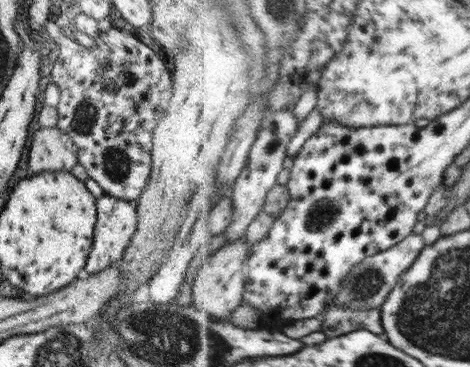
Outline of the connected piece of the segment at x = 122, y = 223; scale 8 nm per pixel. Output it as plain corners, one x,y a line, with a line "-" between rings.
103,194
96,199
95,206
96,221
93,227
93,240
91,240
87,262
83,265
85,272
82,270
82,274
95,274
121,258
136,229
136,202
134,200
121,200

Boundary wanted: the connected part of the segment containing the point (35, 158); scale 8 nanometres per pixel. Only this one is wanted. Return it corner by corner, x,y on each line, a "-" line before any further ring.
57,127
36,130
27,152
29,172
70,172
77,165
76,151
71,139

